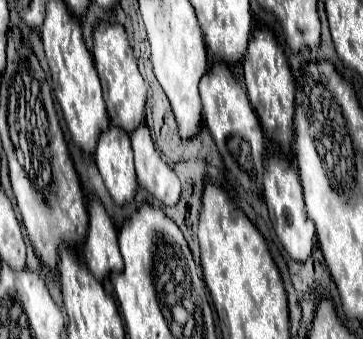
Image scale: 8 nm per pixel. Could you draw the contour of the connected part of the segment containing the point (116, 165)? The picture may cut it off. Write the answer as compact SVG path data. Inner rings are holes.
M110 125L110 129L102 131L102 135L98 137L94 159L112 199L118 205L130 201L138 187L130 135Z

